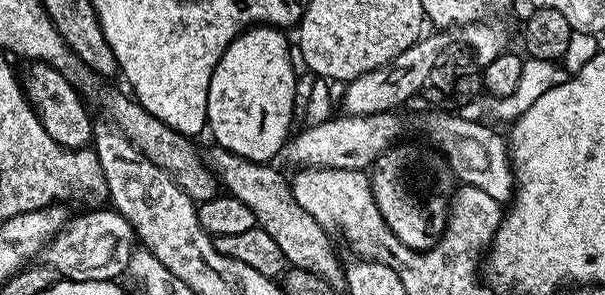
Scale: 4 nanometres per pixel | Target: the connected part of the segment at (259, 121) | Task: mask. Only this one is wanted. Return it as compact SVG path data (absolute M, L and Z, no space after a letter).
M258 25L238 33L223 51L211 75L207 95L207 129L220 148L248 161L269 163L291 136L297 73L289 58L289 41L277 27Z

